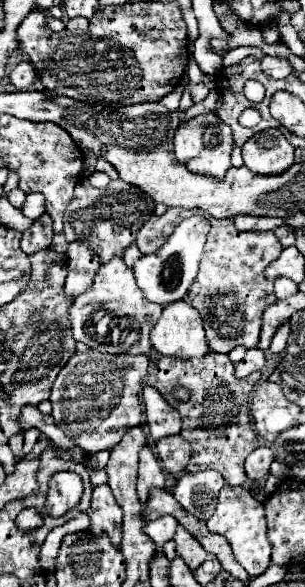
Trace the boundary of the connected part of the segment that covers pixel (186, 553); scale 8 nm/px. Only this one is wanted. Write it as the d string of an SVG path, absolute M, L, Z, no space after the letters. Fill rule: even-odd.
M178 527L174 539L170 539L170 541L162 547L162 551L164 551L164 555L166 555L168 559L172 559L174 555L182 557L192 571L206 561L206 549L204 549L184 527Z

